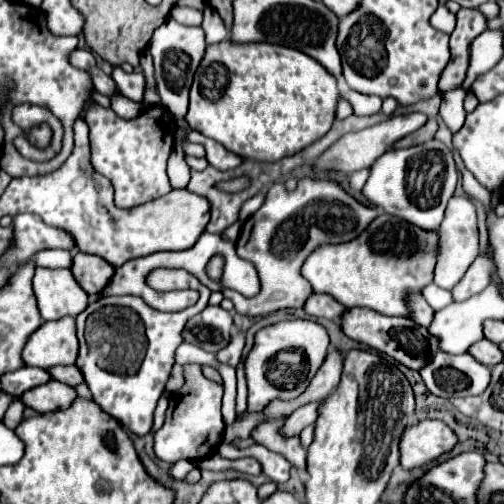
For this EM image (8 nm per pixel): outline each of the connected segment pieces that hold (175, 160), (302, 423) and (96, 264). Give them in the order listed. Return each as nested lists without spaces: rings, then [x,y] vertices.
[[[175,146],[175,152],[167,164],[167,174],[169,174],[169,182],[173,188],[185,188],[189,184],[189,166],[183,160],[183,150],[179,146]]]
[[[309,402],[309,404],[297,408],[287,418],[287,424],[283,426],[283,432],[287,432],[287,436],[297,436],[305,426],[315,424],[315,420],[319,418],[319,406],[321,406],[321,402]]]
[[[77,252],[73,256],[71,272],[73,272],[77,284],[89,296],[95,296],[95,292],[99,292],[99,288],[103,288],[103,284],[107,284],[107,280],[111,280],[115,268],[111,264],[107,264],[107,260],[95,256],[95,254]]]

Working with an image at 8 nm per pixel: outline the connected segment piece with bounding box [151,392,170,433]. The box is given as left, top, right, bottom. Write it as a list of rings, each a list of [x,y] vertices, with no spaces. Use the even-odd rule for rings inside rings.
[[[164,392],[157,403],[154,412],[153,426],[151,428],[151,432],[153,433],[159,430],[164,424],[166,410],[169,406],[169,395],[169,393]]]

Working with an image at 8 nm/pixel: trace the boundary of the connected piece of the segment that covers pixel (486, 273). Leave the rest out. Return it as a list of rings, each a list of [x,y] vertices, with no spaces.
[[[485,254],[475,258],[475,262],[465,272],[461,282],[451,290],[453,302],[463,302],[469,296],[483,292],[483,288],[487,288],[487,284],[491,284],[491,272],[495,272],[495,264],[491,258],[487,258]]]

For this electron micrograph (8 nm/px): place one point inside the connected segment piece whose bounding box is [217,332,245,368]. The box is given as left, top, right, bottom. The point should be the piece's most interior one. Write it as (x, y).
(231, 353)

